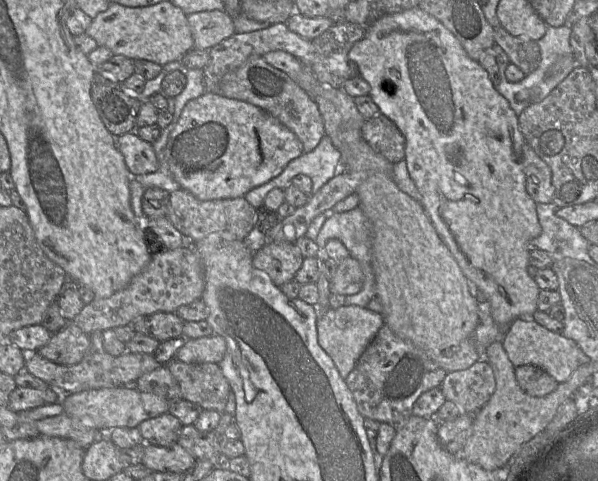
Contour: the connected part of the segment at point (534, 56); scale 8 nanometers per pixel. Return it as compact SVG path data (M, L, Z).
M501 26L494 29L494 41L525 75L532 73L540 62L540 48L537 41L519 38L508 33Z

